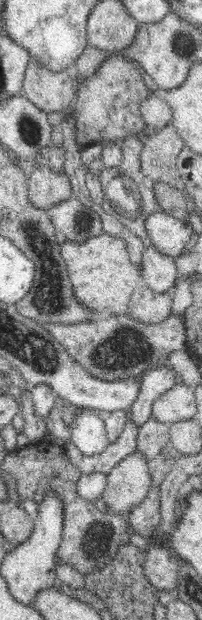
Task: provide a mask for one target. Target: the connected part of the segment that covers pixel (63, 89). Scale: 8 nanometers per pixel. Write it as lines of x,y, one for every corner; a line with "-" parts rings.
32,57
26,72
22,93
36,107
48,114
68,109
76,97
76,81
65,71
54,72

